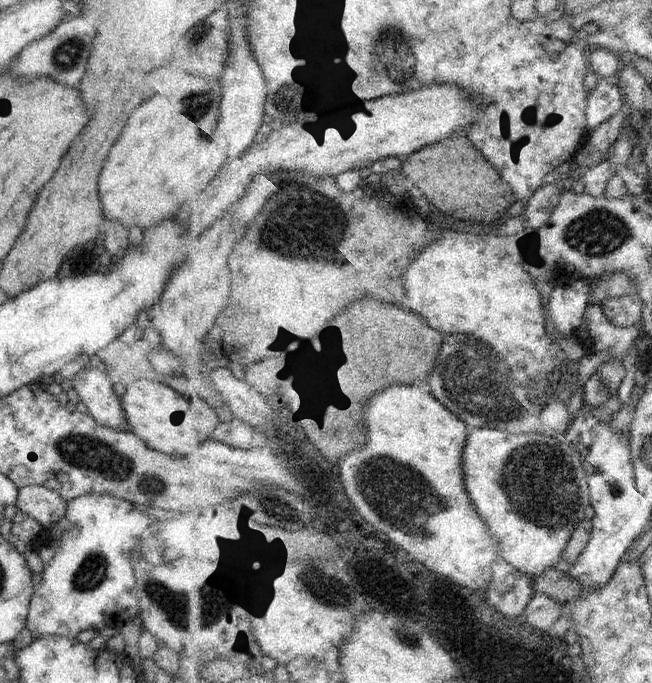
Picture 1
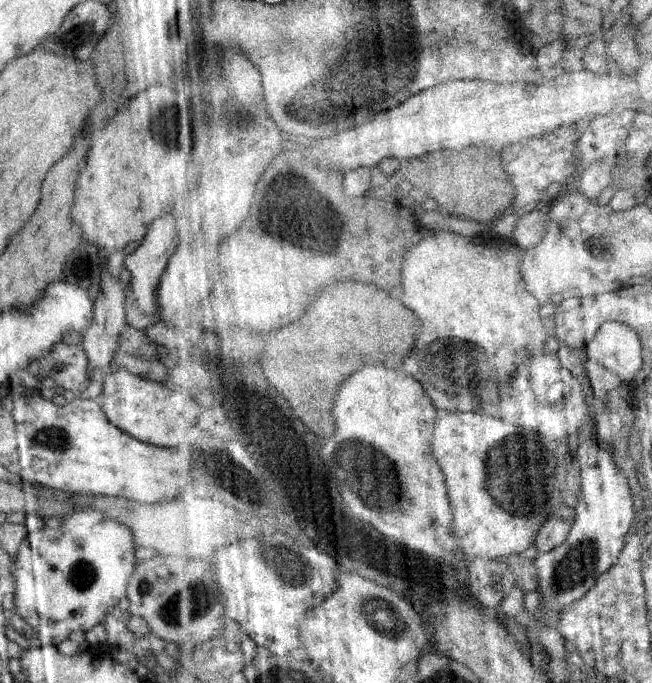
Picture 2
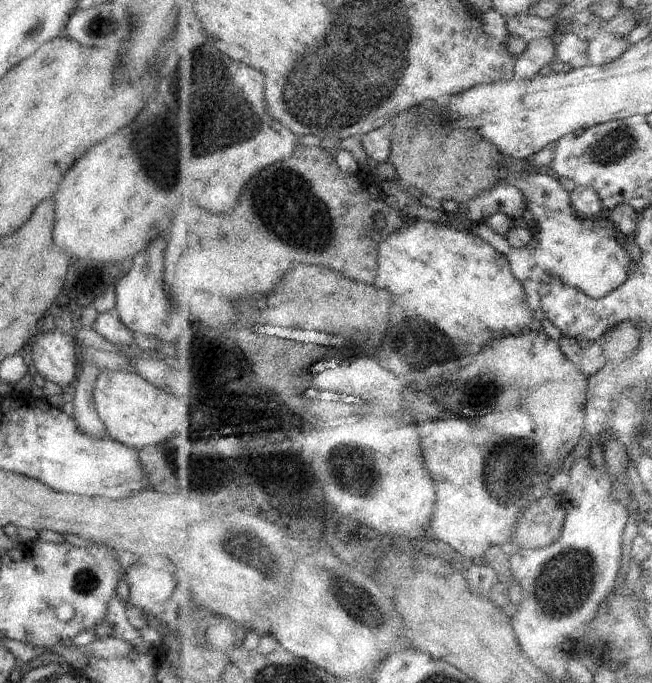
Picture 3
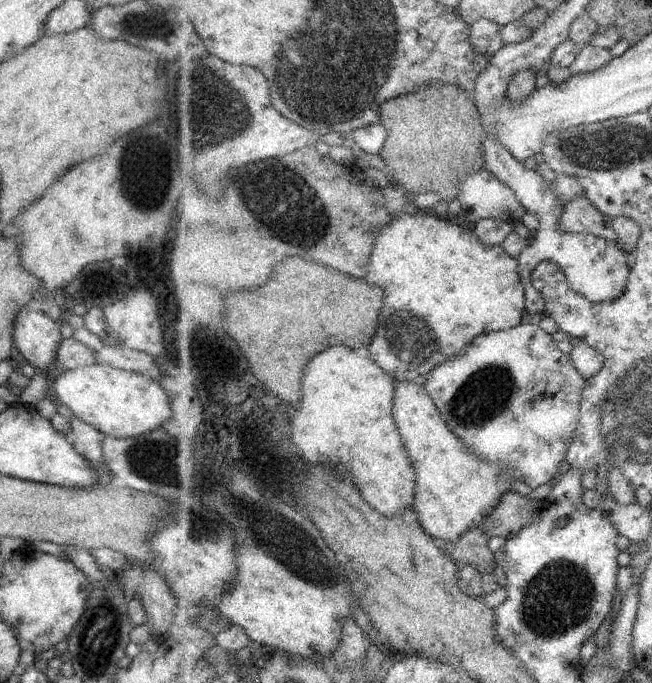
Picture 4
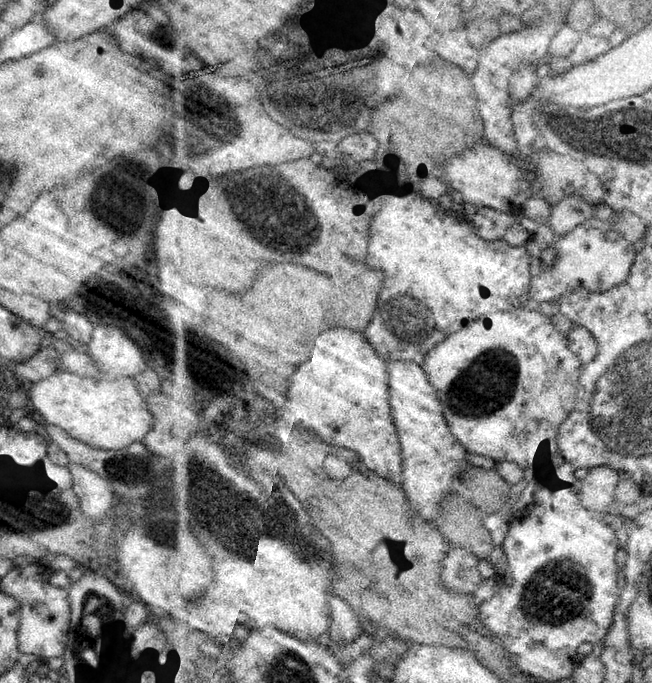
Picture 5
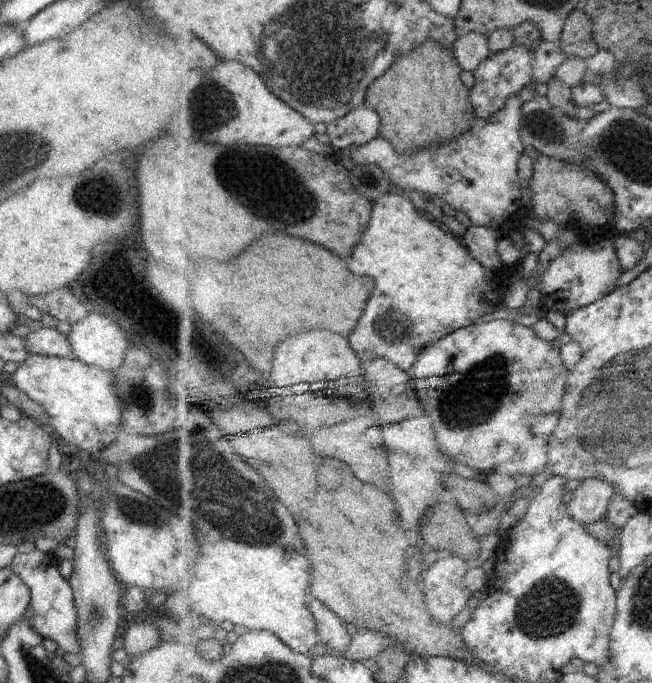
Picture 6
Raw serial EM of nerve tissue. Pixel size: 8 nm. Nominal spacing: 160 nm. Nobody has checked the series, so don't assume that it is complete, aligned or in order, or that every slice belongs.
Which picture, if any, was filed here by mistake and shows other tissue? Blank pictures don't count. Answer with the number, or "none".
none

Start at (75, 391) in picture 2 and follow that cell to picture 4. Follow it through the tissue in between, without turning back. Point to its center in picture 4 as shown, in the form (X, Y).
(36, 336)

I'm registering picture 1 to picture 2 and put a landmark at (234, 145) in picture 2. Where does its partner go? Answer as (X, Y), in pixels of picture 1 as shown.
(225, 138)

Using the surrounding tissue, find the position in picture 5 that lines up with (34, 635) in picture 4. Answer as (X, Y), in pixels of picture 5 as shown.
(30, 648)

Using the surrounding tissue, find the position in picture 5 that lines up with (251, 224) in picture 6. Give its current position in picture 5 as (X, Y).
(247, 237)

